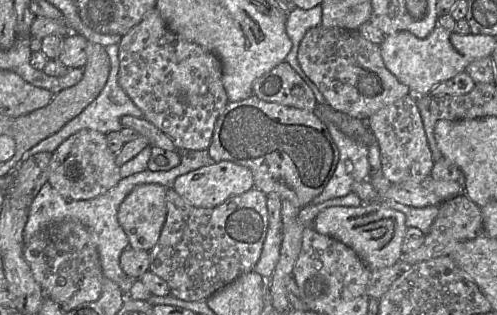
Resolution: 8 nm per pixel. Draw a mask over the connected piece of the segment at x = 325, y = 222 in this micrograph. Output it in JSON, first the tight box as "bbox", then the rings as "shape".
{"bbox":[313,202,407,269],"shape":[[[381,202],[358,207],[330,207],[322,210],[313,222],[314,230],[332,237],[350,247],[369,267],[381,269],[398,263],[402,256],[402,243],[407,230],[405,215]]]}

